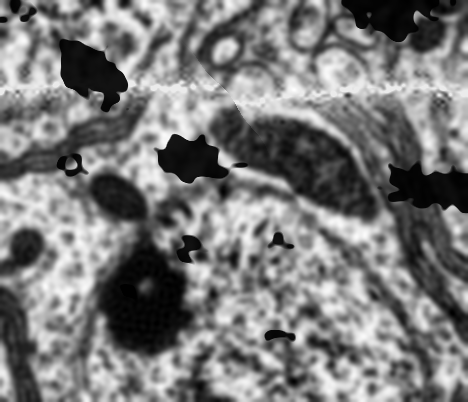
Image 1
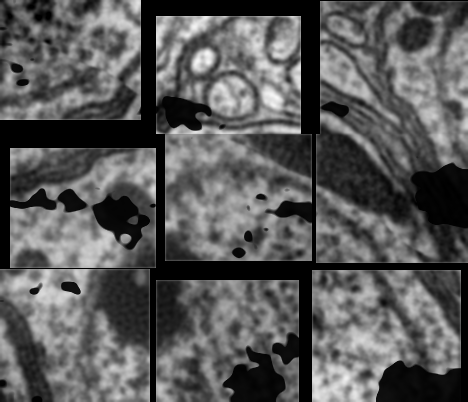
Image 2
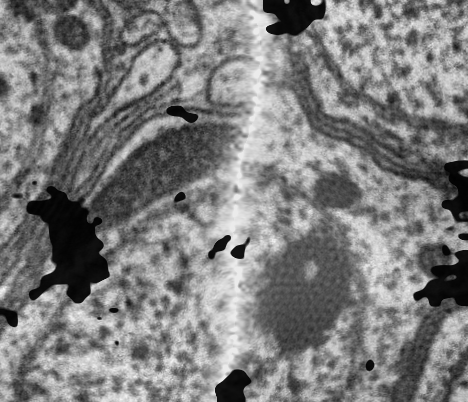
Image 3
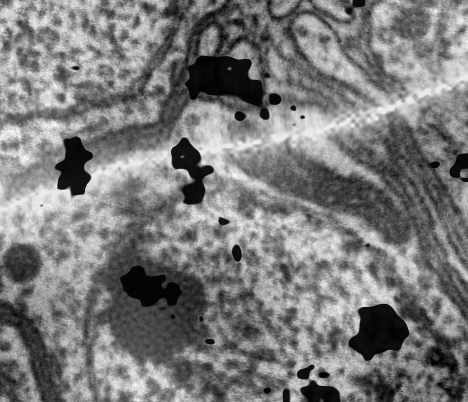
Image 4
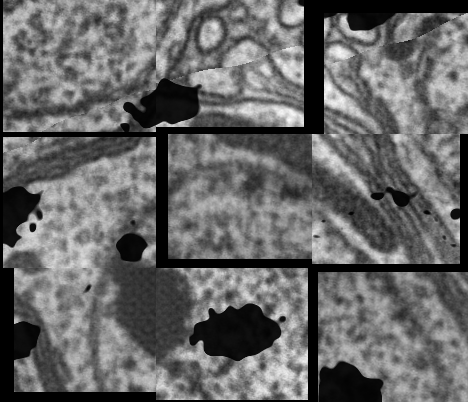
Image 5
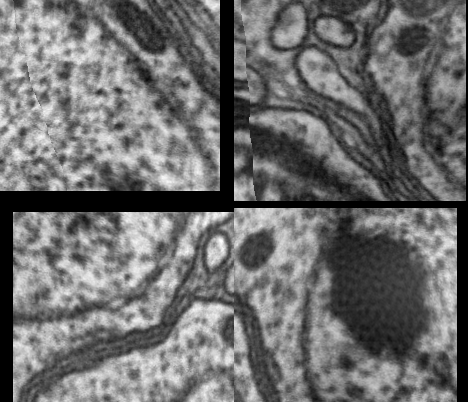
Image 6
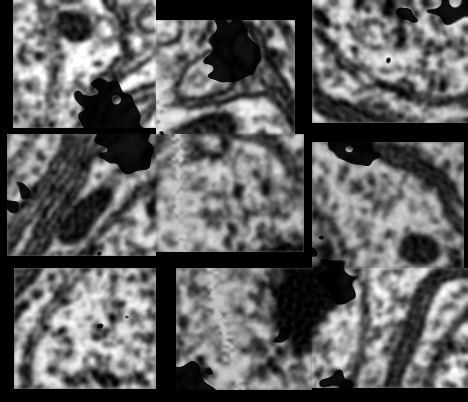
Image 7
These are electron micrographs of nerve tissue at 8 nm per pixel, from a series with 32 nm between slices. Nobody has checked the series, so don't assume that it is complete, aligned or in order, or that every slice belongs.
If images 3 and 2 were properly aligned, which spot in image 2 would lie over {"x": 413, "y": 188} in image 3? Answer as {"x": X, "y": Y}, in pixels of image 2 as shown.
{"x": 52, "y": 191}

